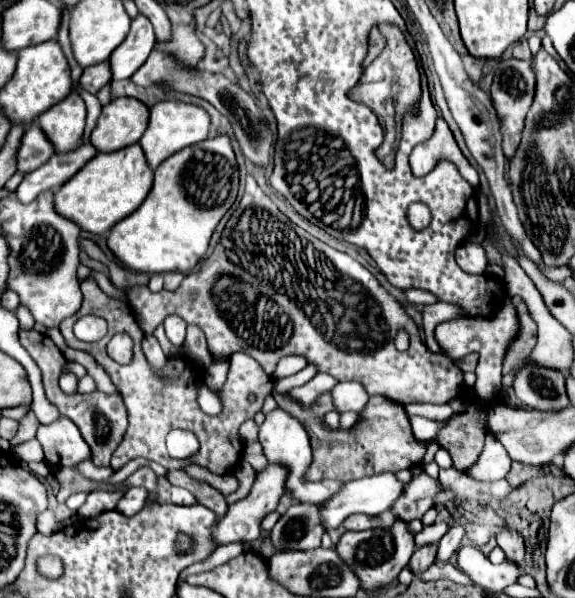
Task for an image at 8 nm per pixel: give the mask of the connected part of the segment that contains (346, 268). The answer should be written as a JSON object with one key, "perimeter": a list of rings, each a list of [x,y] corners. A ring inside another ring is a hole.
{"perimeter":[[[247,176],[239,208],[231,214],[219,244],[201,270],[187,274],[175,292],[161,290],[153,294],[147,286],[135,286],[125,292],[145,334],[153,334],[167,316],[181,316],[187,324],[199,326],[205,332],[209,352],[215,360],[229,360],[235,352],[247,352],[271,376],[283,356],[297,354],[313,364],[317,372],[327,372],[337,380],[355,380],[363,384],[367,394],[385,394],[399,404],[447,404],[455,398],[477,400],[475,388],[467,390],[463,382],[463,370],[447,356],[435,356],[421,344],[415,322],[405,314],[401,304],[383,290],[373,274],[351,256],[337,252],[293,224],[271,198],[263,194],[253,176]],[[311,316],[317,316],[317,326]],[[399,330],[409,334],[409,348],[405,352],[395,348],[395,334]]]}

